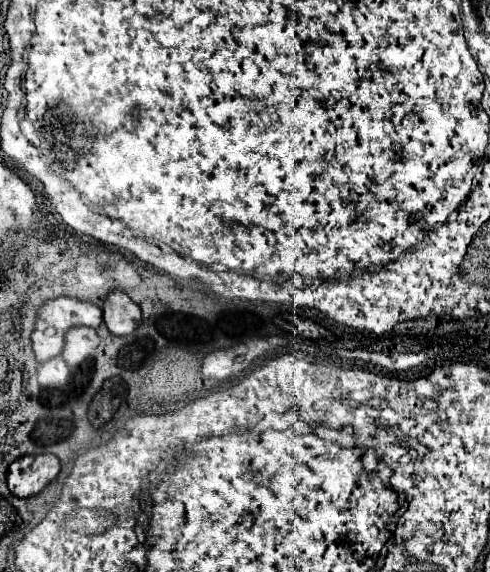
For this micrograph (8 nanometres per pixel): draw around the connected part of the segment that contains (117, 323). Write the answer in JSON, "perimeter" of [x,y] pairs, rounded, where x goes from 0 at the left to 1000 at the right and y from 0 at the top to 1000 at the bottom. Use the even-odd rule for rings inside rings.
{"perimeter":[[[231,509],[210,537],[210,561],[231,586],[267,586],[288,565],[288,540],[251,509]]]}

